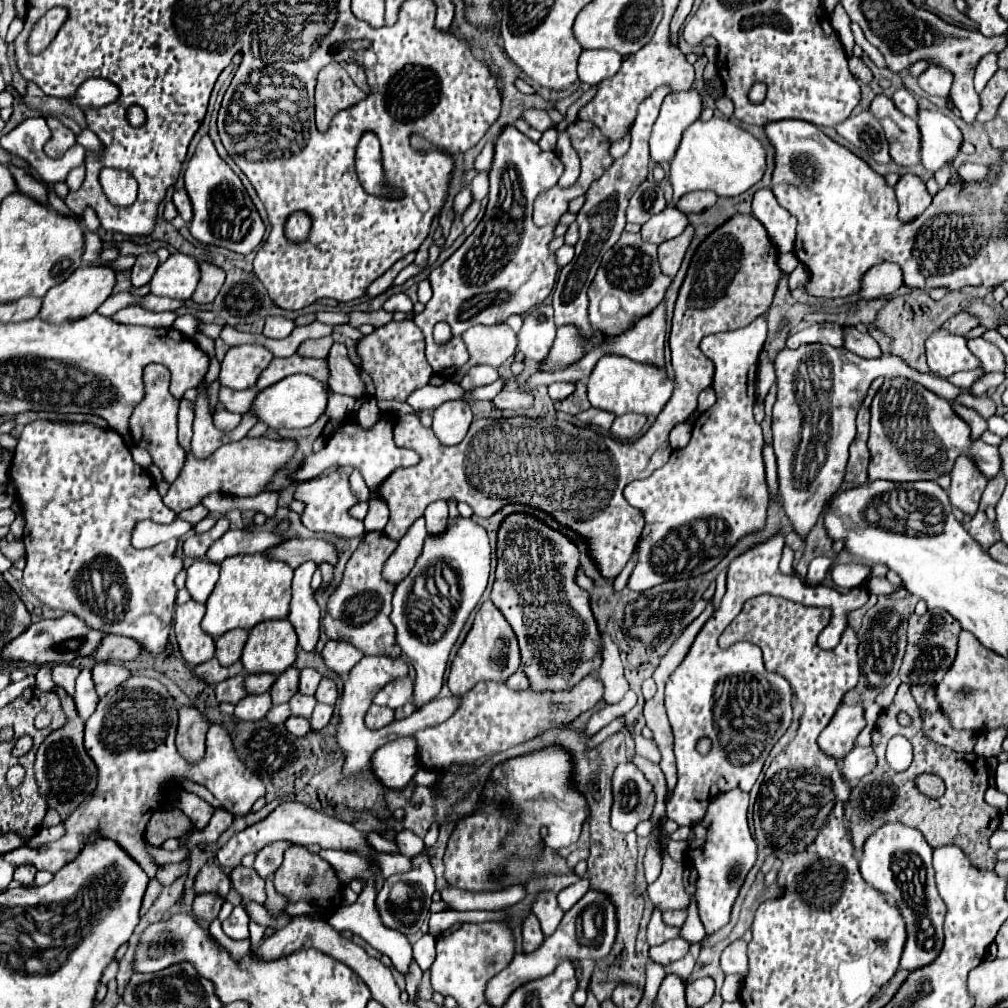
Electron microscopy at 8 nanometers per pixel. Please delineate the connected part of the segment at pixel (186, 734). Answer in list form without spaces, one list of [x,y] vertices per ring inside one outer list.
[[[195,707],[179,709],[179,727],[177,727],[177,749],[179,753],[195,763],[205,753],[205,733],[209,729],[207,717]]]

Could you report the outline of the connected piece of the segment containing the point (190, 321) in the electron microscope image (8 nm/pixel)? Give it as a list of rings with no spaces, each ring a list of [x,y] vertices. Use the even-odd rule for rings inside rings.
[[[179,315],[179,319],[173,323],[177,331],[181,331],[185,337],[193,337],[197,333],[197,317],[193,315]]]

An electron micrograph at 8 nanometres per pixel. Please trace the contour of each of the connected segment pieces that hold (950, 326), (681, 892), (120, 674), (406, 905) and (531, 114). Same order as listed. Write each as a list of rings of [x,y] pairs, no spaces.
[[[961,311],[961,313],[953,315],[951,319],[947,319],[947,323],[943,325],[943,329],[947,329],[947,331],[953,331],[953,333],[957,333],[957,335],[965,335],[967,331],[975,329],[977,325],[979,325],[979,319],[977,319],[975,315]]]
[[[661,829],[655,837],[659,841],[659,849],[663,855],[663,871],[655,883],[647,887],[647,893],[655,907],[665,909],[689,909],[689,895],[683,887],[683,863],[677,863],[667,853],[667,833]]]
[[[101,661],[93,667],[93,681],[95,681],[95,689],[99,697],[103,697],[111,689],[125,683],[129,677],[131,677],[131,671],[119,663]]]
[[[427,853],[413,857],[415,869],[403,875],[391,875],[385,879],[383,889],[377,895],[377,907],[381,913],[381,919],[387,927],[393,927],[397,931],[401,931],[403,935],[413,935],[421,929],[423,921],[427,919],[427,915],[431,913],[431,895],[435,893],[435,875],[431,871]]]
[[[527,109],[525,111],[525,115],[523,115],[523,119],[531,125],[531,127],[535,127],[535,129],[539,129],[539,131],[547,131],[547,129],[557,129],[557,123],[553,123],[551,121],[551,117],[547,115],[547,111],[539,111],[539,109]]]

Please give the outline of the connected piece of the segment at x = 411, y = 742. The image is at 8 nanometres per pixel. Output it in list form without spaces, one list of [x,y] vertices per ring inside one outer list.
[[[413,735],[385,743],[381,751],[375,751],[371,757],[371,773],[387,789],[405,789],[419,769],[421,763]]]

